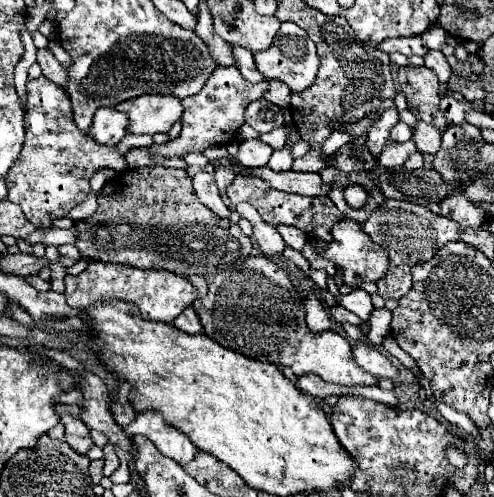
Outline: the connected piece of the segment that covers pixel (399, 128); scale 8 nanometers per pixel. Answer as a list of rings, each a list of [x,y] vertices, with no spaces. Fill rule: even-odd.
[[[398,122],[398,124],[392,128],[390,138],[396,140],[396,142],[408,142],[408,140],[412,138],[412,128],[410,128],[408,124],[404,124],[404,122]]]

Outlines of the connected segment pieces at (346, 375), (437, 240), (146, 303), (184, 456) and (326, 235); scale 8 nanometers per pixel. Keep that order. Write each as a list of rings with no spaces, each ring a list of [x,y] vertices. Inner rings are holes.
[[[248,256],[242,268],[208,274],[208,294],[194,302],[204,332],[246,358],[288,366],[296,376],[316,374],[326,382],[342,386],[374,386],[376,378],[356,366],[350,342],[334,330],[314,334],[306,326],[306,312],[300,294],[292,286],[286,270],[266,256]]]
[[[384,200],[384,204],[380,204],[380,208],[374,208],[374,212],[364,220],[364,232],[368,232],[368,236],[376,244],[384,246],[384,250],[388,252],[388,258],[390,258],[384,280],[376,282],[378,294],[384,300],[390,300],[390,298],[400,300],[412,288],[410,268],[414,264],[430,260],[446,242],[460,238],[458,224],[454,220],[438,216],[424,206],[418,206],[412,202],[398,202],[398,200]]]
[[[90,262],[88,268],[78,274],[78,276],[66,276],[66,300],[68,306],[72,308],[86,308],[98,300],[126,300],[132,302],[140,308],[144,320],[158,320],[170,324],[180,312],[190,306],[198,290],[190,284],[188,278],[176,276],[174,272],[168,272],[164,268],[150,268],[150,270],[140,270],[134,266],[122,266],[122,264],[112,264],[112,262]]]
[[[154,410],[138,414],[136,420],[124,428],[124,432],[128,436],[146,436],[160,454],[176,460],[180,466],[188,464],[198,452],[198,448],[182,432],[178,432],[174,426],[168,426],[160,412]]]
[[[238,174],[232,184],[226,188],[226,194],[230,198],[232,204],[240,204],[240,202],[250,202],[262,216],[264,222],[268,222],[270,226],[294,226],[310,236],[316,236],[318,240],[332,240],[332,224],[336,220],[342,220],[344,214],[334,206],[334,202],[328,196],[318,196],[318,198],[306,198],[300,194],[288,194],[288,192],[280,192],[276,188],[272,188],[270,184],[266,184],[264,180],[258,178],[246,178],[242,174]]]

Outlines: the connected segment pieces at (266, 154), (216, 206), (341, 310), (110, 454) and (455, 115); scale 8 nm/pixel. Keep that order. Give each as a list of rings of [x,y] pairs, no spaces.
[[[244,140],[244,142],[240,142],[238,162],[246,168],[260,168],[260,166],[268,164],[272,152],[274,152],[272,146],[264,144],[262,140]]]
[[[200,170],[198,174],[194,174],[194,190],[196,190],[196,196],[198,200],[210,208],[216,216],[220,218],[230,218],[230,210],[228,206],[224,204],[220,192],[218,192],[218,186],[214,182],[214,174],[212,172],[206,172],[206,170]]]
[[[332,306],[332,308],[328,308],[328,312],[330,312],[330,318],[332,318],[332,320],[336,320],[338,324],[342,324],[342,322],[350,322],[350,324],[358,326],[358,324],[362,322],[356,314],[348,312],[344,306]]]
[[[106,444],[102,450],[104,450],[104,470],[102,472],[104,472],[104,476],[110,476],[120,466],[120,462],[118,462],[118,456],[116,456],[112,444]]]
[[[446,94],[442,100],[440,100],[440,110],[444,112],[444,118],[448,120],[448,124],[462,124],[464,122],[464,116],[468,110],[472,110],[472,104],[468,100],[454,100],[450,94]]]

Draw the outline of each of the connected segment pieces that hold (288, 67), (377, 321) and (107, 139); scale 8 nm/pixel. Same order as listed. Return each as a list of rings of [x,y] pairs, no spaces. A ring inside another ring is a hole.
[[[282,22],[278,34],[274,36],[272,46],[264,52],[254,52],[254,58],[256,58],[258,70],[264,76],[268,76],[268,80],[280,80],[280,82],[288,84],[288,88],[292,92],[306,90],[314,82],[318,66],[320,66],[320,58],[316,56],[316,46],[308,38],[308,34],[292,22]]]
[[[378,308],[374,310],[372,318],[370,318],[370,332],[368,332],[368,340],[372,344],[382,344],[384,334],[390,332],[390,320],[392,320],[392,312],[388,308]]]
[[[100,108],[96,110],[94,122],[92,122],[92,128],[88,128],[88,134],[98,144],[104,144],[110,148],[124,138],[126,126],[128,126],[128,116],[124,116],[116,108]]]

